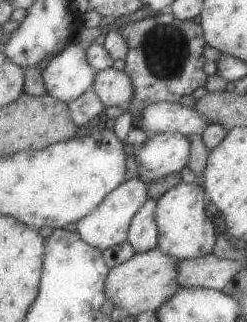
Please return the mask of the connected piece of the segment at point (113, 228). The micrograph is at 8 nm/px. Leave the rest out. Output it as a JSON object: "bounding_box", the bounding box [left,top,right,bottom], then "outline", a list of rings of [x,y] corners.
{"bounding_box":[76,173,146,250],"outline":[[[131,173],[116,190],[113,190],[103,200],[102,204],[94,212],[76,224],[76,232],[80,233],[87,243],[100,250],[122,244],[124,240],[128,239],[129,223],[132,222],[133,216],[137,214],[137,210],[146,199],[146,185]]]}

